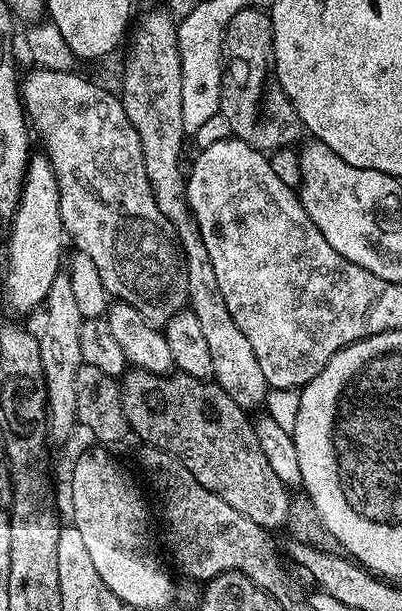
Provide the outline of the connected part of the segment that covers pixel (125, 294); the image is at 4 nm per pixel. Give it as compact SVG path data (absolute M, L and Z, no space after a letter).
M84 80L80 84L80 96L30 96L28 94L24 96L24 106L31 123L35 127L36 124L40 127L40 140L44 143L45 148L43 151L46 153L48 161L54 166L54 174L58 178L60 213L67 239L71 243L72 240L76 243L74 245L75 251L86 254L86 258L90 258L90 262L94 262L94 267L98 270L98 278L102 278L102 286L106 286L109 297L116 299L117 296L121 305L138 310L138 314L142 314L142 318L146 318L146 322L157 326L168 324L170 318L174 318L174 314L183 312L189 307L188 271L184 261L184 247L180 245L180 239L170 218L166 218L166 214L162 214L162 210L158 208L158 202L154 200L152 183L148 181L146 174L146 162L142 158L142 142L138 138L138 130L134 130L130 118L126 118L124 103L120 101L119 95L115 91L107 92L100 84L91 84L90 81Z

